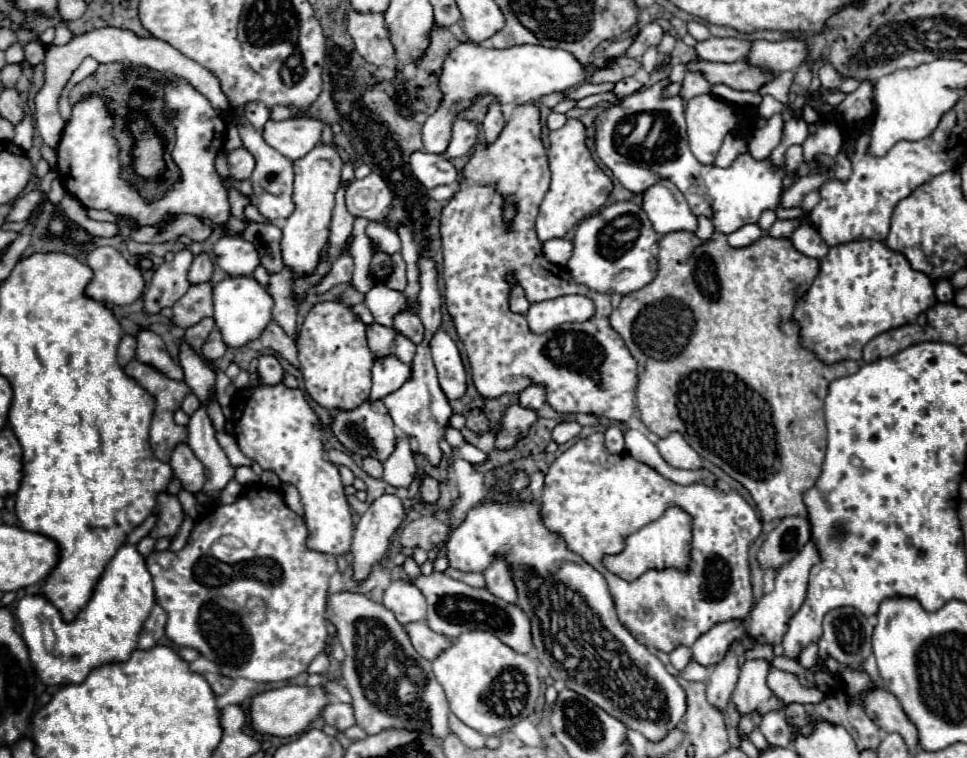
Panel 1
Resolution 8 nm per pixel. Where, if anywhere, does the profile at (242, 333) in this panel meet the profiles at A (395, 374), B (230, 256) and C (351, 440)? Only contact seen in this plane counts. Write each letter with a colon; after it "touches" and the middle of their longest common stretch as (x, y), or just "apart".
A: apart
B: touches (241, 275)
C: apart

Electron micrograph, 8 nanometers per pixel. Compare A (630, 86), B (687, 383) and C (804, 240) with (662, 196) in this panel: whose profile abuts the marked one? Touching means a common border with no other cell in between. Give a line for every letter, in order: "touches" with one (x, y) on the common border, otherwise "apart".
A: apart
B: touches (678, 231)
C: apart

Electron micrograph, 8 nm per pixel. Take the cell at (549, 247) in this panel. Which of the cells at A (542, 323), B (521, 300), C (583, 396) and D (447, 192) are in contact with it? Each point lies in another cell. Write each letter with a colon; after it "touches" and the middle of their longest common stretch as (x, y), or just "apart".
A: apart
B: apart
C: touches (548, 259)
D: apart

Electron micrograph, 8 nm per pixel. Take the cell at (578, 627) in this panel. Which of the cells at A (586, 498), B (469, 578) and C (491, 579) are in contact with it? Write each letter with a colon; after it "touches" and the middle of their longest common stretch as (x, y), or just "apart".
A: touches (594, 569)
B: touches (465, 571)
C: touches (510, 574)

